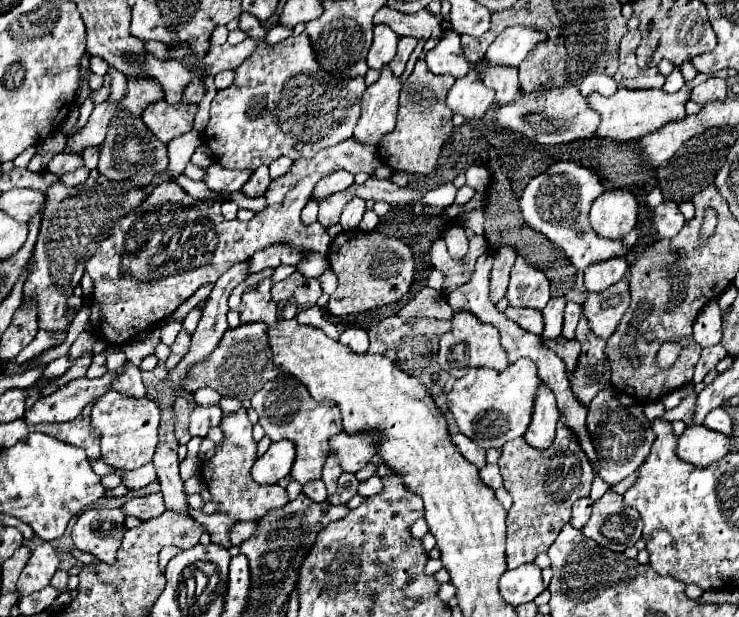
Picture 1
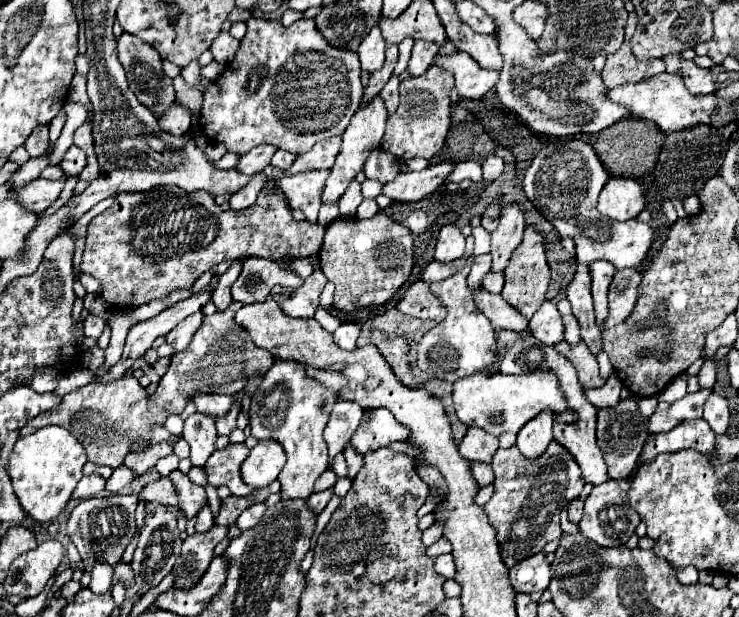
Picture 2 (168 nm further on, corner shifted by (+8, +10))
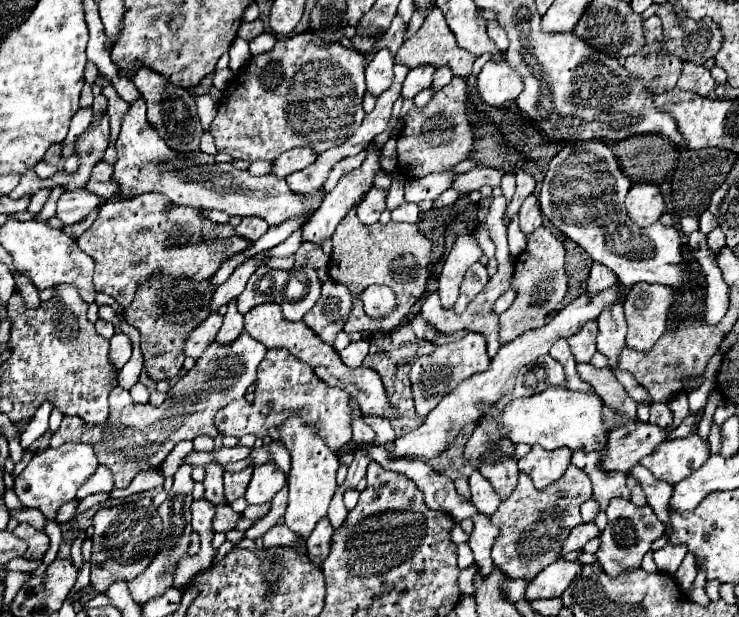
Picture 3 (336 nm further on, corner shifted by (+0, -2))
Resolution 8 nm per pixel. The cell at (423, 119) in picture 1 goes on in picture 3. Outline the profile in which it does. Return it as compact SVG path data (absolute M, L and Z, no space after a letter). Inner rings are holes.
M452 78L452 82L448 86L444 86L424 108L414 106L402 118L404 124L402 124L402 132L398 136L398 168L404 176L424 178L426 174L432 174L432 172L444 172L470 156L474 134L472 134L470 122L466 118L466 88L464 86L466 84L462 78Z

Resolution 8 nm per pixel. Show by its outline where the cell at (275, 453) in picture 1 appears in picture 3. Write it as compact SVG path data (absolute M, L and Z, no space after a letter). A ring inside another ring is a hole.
M262 464L254 468L254 476L244 494L248 504L270 502L278 490L286 484L286 474L276 464Z

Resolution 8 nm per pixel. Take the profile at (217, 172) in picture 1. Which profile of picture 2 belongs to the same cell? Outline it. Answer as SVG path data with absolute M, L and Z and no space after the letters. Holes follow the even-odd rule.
M260 144L260 146L252 148L250 152L246 152L244 156L240 156L236 170L244 172L248 176L258 172L258 170L264 170L270 164L270 158L272 158L274 152L276 152L276 148L272 148L270 144Z

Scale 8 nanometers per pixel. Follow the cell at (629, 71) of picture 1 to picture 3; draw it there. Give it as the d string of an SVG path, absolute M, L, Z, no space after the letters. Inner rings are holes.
M658 16L644 20L644 34L646 46L634 56L628 56L624 66L632 76L642 78L644 84L652 88L652 92L668 92L676 86L680 78L682 60L676 60L676 56L658 56L662 40L662 22Z

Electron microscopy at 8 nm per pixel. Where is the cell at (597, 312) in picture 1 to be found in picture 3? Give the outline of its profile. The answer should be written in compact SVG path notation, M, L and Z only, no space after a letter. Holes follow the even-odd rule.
M640 282L632 288L632 292L628 294L626 302L624 302L624 312L626 312L626 322L628 322L628 336L626 342L632 350L638 352L648 352L650 348L654 348L656 340L660 340L660 336L668 330L668 320L670 320L670 308L674 304L674 300L682 296L682 292L678 288L672 286L662 286L662 284L646 284Z

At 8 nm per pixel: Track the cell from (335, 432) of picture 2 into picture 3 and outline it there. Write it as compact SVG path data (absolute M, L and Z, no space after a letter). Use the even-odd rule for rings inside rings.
M356 418L352 422L352 430L354 430L354 442L358 444L372 444L376 438L376 432L372 432L372 428L368 428L368 424L364 424L362 418Z

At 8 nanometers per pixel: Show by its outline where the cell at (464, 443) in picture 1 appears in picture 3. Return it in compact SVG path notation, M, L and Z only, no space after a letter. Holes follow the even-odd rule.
M506 458L506 460L500 460L496 464L482 462L480 472L484 474L484 478L490 480L492 488L496 488L500 500L508 498L512 494L512 490L516 488L516 480L518 480L516 458Z

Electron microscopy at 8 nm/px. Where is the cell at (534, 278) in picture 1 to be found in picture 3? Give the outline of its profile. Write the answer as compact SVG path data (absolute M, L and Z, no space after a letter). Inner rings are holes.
M542 226L536 232L532 232L532 236L528 236L528 246L516 258L516 264L514 264L512 288L516 290L516 300L500 316L500 344L502 346L528 330L544 326L546 316L562 302L568 288L564 256L566 256L566 250L564 250L562 240L558 240L548 228Z

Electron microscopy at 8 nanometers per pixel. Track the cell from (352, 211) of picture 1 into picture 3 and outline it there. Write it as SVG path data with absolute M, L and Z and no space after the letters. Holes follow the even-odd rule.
M372 188L368 196L358 204L358 218L364 224L374 224L378 222L380 214L386 210L386 190Z

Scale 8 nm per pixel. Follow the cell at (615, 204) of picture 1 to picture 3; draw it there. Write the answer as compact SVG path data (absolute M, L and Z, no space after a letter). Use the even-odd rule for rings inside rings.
M638 182L626 196L626 210L638 226L650 226L664 214L664 196L654 182Z

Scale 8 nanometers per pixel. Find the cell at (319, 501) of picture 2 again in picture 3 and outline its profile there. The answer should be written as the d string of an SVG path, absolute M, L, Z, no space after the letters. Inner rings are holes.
M324 518L324 520L320 520L320 524L314 528L314 532L310 534L310 538L306 540L306 544L308 544L308 558L312 560L312 564L322 566L324 560L328 558L332 532L334 532L334 528L330 526L328 518Z

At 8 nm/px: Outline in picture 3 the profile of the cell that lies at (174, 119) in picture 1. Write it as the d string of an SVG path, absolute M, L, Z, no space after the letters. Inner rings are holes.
M312 32L280 38L272 52L252 56L248 68L240 70L232 82L230 92L224 92L220 98L218 114L212 120L210 132L218 152L226 152L236 160L276 160L276 156L296 146L306 146L320 154L342 144L352 132L356 132L364 118L364 56L340 44L326 44Z

